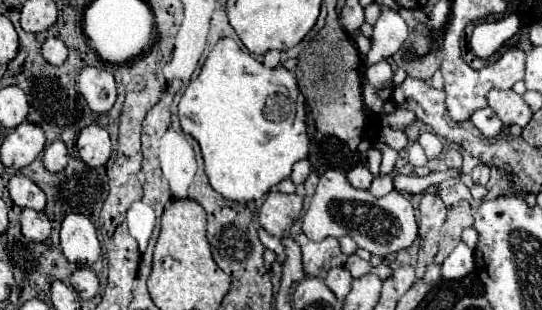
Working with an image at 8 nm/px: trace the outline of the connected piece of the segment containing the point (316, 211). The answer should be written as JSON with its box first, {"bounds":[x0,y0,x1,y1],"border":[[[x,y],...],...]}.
{"bounds":[302,169,418,255],"border":[[[327,169],[320,177],[316,193],[312,195],[310,207],[302,219],[302,229],[308,239],[322,241],[324,237],[350,235],[360,249],[372,255],[386,255],[392,251],[402,251],[412,245],[418,235],[418,225],[414,219],[412,203],[398,191],[376,199],[366,189],[354,189],[346,174],[338,169]]]}

